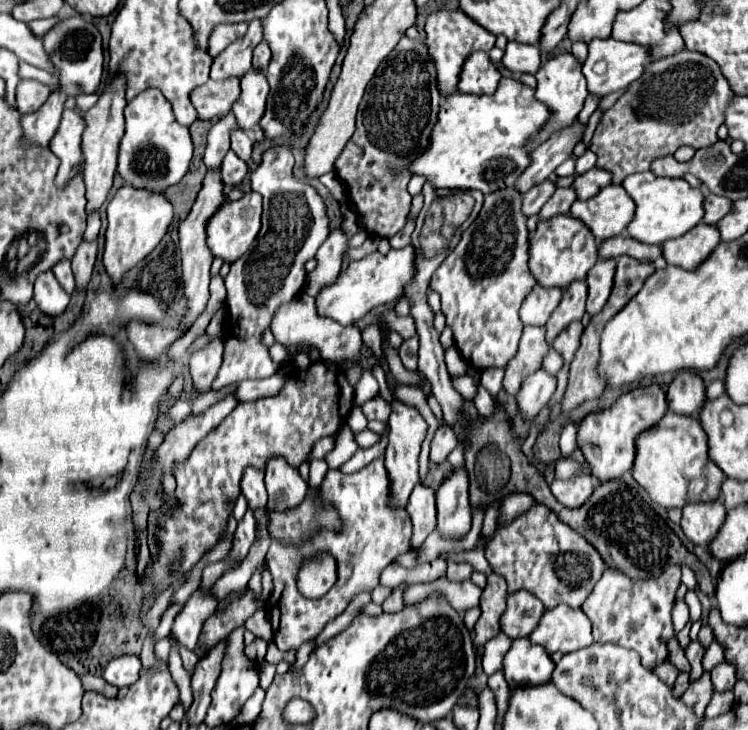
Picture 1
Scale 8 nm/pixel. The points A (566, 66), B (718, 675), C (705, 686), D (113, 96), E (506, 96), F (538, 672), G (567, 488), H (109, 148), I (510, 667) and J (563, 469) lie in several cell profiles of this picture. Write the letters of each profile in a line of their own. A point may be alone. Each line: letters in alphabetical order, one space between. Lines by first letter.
A
B
C
D H
E
F I
G
J

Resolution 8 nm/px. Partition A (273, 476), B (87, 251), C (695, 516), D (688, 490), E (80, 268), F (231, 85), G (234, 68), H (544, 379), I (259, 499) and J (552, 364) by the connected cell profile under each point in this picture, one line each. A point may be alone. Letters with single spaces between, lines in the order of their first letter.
A
B E
C
D
F
G
H
I
J

